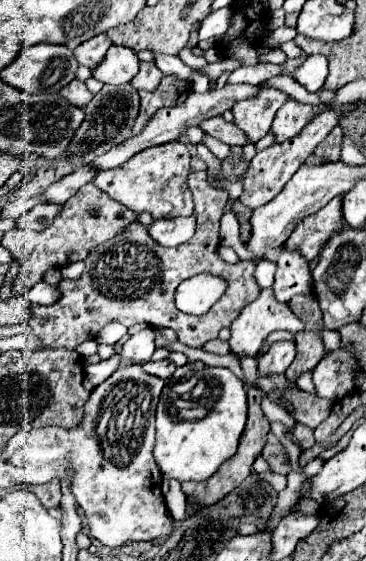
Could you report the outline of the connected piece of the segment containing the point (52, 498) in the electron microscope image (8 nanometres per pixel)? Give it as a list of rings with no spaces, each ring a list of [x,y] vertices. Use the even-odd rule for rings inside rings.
[[[53,480],[51,482],[51,488],[29,488],[27,486],[27,490],[31,490],[33,494],[37,494],[39,498],[41,498],[41,502],[43,502],[43,506],[45,508],[55,508],[55,506],[59,506],[59,502],[61,502],[61,484],[59,484],[59,480]]]

